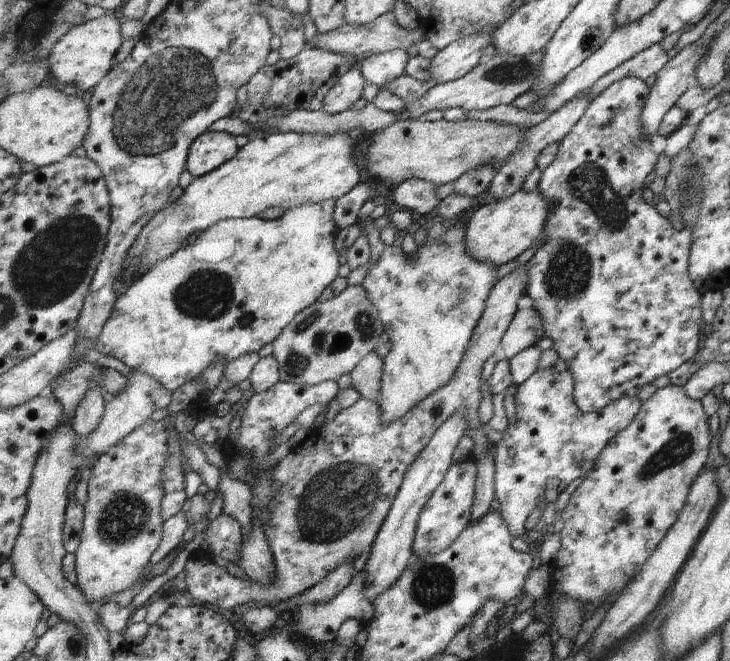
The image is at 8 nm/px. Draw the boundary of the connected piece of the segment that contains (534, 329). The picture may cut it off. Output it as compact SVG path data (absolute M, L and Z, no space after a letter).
M533 306L528 309L519 309L502 338L501 360L510 361L521 351L535 347L542 338L545 336L541 313L536 311Z

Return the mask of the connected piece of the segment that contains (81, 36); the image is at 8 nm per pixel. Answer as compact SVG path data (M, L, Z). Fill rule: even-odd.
M111 13L98 19L84 20L80 25L75 25L69 32L61 35L59 42L53 47L48 57L51 79L64 85L74 84L81 91L99 86L112 70L116 54L124 41L121 36L121 23Z

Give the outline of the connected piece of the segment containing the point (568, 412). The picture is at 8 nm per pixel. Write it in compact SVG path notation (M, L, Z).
M555 368L537 371L531 378L519 386L515 394L517 426L510 426L496 445L496 498L499 502L497 510L507 522L513 538L521 537L525 532L525 522L534 508L542 510L559 498L563 490L569 488L571 482L585 476L593 470L597 459L617 434L622 433L636 419L642 409L641 400L637 397L621 397L602 411L584 413L574 407L574 376L569 370L561 373Z

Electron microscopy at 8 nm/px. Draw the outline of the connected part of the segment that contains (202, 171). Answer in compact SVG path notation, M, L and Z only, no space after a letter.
M224 131L205 132L193 141L187 170L193 178L205 176L228 163L239 151L235 136Z

